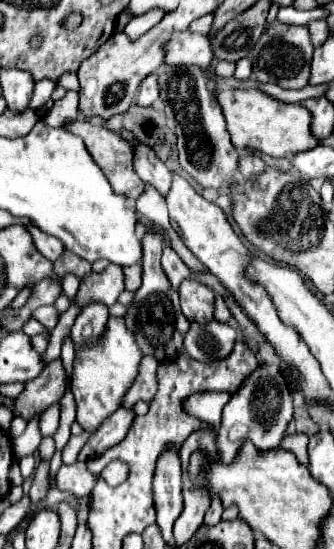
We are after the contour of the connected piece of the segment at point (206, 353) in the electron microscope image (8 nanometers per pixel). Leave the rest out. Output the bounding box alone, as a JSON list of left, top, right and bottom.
[184,320,238,362]

